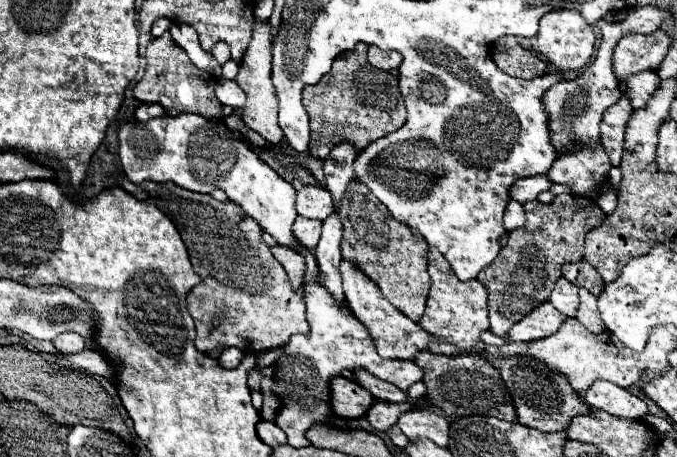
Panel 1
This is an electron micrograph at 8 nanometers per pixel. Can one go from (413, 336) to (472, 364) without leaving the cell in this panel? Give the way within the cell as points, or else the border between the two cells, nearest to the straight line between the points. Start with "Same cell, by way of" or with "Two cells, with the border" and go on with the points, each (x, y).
Two cells, with the border (415, 360), (423, 352), (457, 357), (461, 357), (466, 353)

